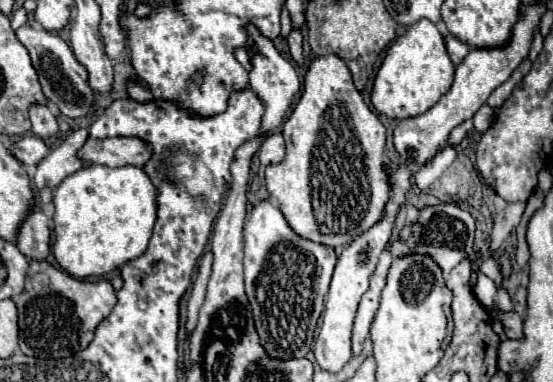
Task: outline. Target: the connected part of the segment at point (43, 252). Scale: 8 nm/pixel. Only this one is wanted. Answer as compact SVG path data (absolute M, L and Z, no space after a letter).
M34 189L34 205L18 227L16 245L28 259L44 259L50 251L50 229L48 229L48 217L44 215L40 207L40 191Z

